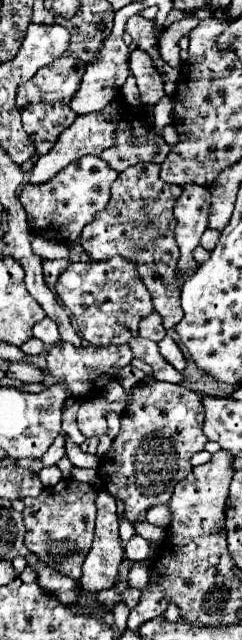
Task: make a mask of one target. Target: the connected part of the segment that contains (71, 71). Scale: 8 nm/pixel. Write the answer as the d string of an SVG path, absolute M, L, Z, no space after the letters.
M64 56L60 60L54 60L48 66L40 68L32 80L18 86L16 106L22 114L24 130L28 132L28 136L32 136L38 156L46 154L58 140L60 132L64 132L64 128L68 128L76 120L76 114L70 110L70 100L76 94L76 88L80 86L84 68L86 68L86 64L76 60L74 56Z

